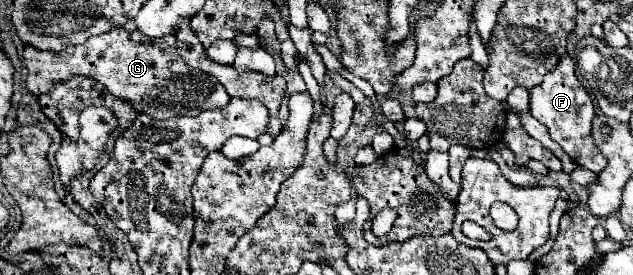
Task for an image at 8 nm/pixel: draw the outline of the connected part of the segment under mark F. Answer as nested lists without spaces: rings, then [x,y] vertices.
[[[569,54],[561,58],[557,68],[545,76],[541,86],[531,90],[531,114],[549,128],[551,138],[581,166],[599,172],[605,166],[605,156],[597,150],[591,138],[591,120],[595,118],[595,106],[589,92],[583,88],[575,74],[575,62]]]

